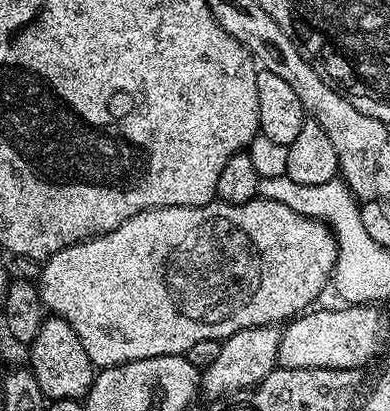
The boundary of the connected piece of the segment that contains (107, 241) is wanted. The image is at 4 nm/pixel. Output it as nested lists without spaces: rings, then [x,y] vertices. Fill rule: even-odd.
[[[256,196],[245,204],[229,204],[212,200],[206,206],[166,206],[156,210],[146,210],[113,228],[107,234],[96,234],[94,238],[82,242],[75,242],[57,252],[52,258],[42,263],[43,271],[37,277],[39,295],[44,307],[54,317],[63,318],[77,332],[77,340],[81,340],[85,352],[89,352],[89,360],[97,368],[120,366],[138,358],[152,358],[166,354],[186,355],[193,344],[210,338],[225,339],[242,330],[257,328],[258,326],[279,326],[286,324],[300,314],[310,311],[316,305],[319,293],[328,289],[333,278],[335,261],[339,258],[339,243],[332,227],[326,222],[318,222],[315,218],[305,216],[301,212],[293,212],[285,204],[277,200],[269,200]]]

